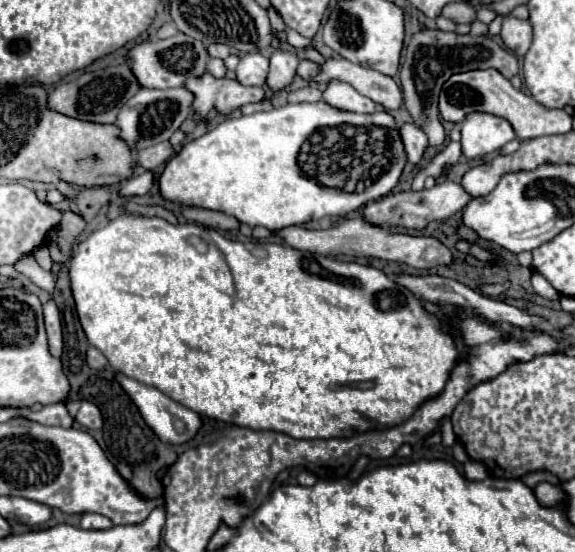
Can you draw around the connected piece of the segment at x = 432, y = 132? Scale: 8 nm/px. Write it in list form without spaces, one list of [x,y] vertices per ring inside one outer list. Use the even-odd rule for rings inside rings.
[[[421,30],[411,38],[399,76],[401,76],[405,106],[413,116],[415,124],[427,134],[431,146],[441,146],[445,142],[445,130],[439,122],[439,108],[437,108],[437,96],[441,84],[459,70],[483,70],[483,68],[495,68],[505,78],[511,78],[519,72],[519,62],[515,54],[501,48],[491,36]]]

